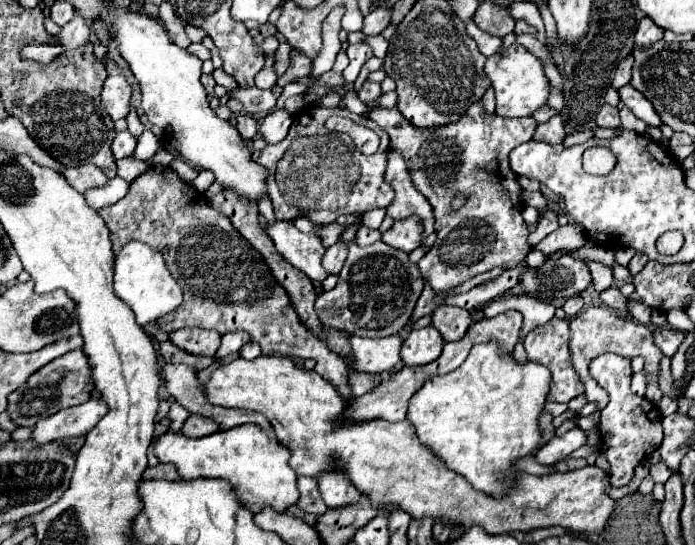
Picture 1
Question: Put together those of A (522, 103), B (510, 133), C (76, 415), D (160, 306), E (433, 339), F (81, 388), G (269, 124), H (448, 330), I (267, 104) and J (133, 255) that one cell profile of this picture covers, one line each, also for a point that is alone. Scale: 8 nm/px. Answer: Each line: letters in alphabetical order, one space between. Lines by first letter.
A
B
C
D J
E
F
G
H
I

